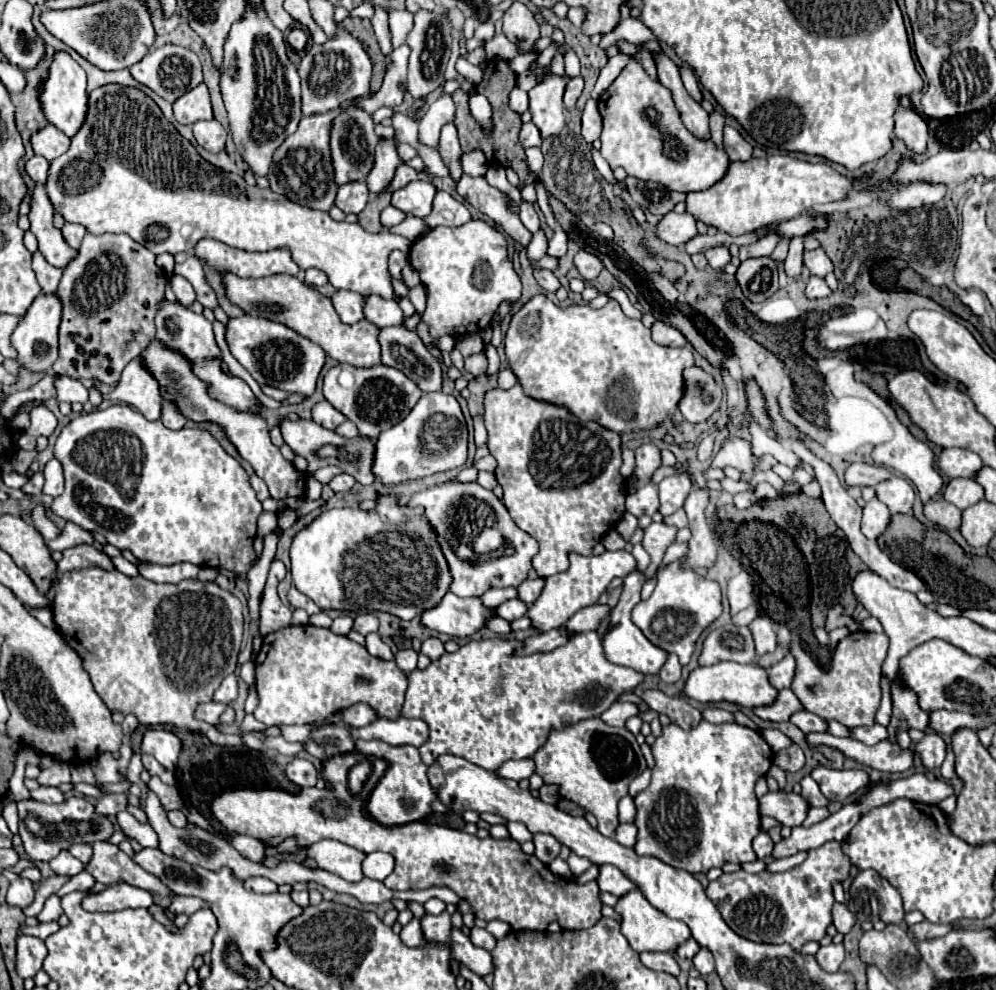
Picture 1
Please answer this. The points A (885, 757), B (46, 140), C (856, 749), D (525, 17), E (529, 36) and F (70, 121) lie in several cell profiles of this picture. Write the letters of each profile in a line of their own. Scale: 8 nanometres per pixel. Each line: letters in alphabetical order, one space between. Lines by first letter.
A C
B
D E
F

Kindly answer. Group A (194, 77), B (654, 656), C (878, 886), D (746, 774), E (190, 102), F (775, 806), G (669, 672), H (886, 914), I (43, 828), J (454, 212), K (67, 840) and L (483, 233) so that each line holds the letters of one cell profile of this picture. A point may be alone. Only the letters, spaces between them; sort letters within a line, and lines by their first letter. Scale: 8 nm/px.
A
B
C H
D
E
F
G
I K
J
L

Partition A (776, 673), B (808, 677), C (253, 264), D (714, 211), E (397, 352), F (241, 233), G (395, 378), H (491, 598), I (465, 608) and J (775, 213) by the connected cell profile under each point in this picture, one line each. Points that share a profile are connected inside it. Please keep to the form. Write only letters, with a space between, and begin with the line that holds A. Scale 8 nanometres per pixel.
A
B
C
D J
E
F
G
H
I

